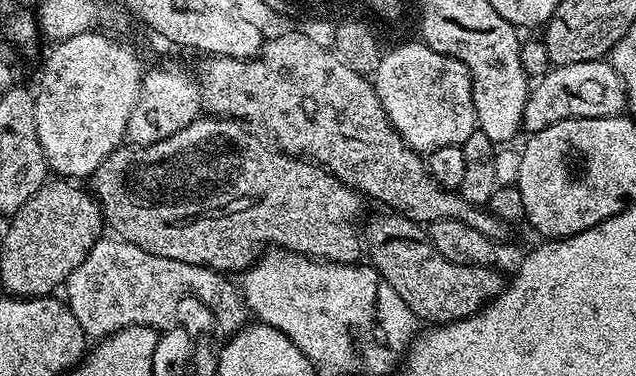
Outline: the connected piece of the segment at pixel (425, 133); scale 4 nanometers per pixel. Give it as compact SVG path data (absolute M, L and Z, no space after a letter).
M421 41L402 43L399 47L392 48L387 55L385 52L373 68L372 82L388 121L396 129L396 133L400 133L406 146L416 152L429 153L444 145L461 145L476 130L472 85L466 66L451 55L436 53L436 49L427 47Z

